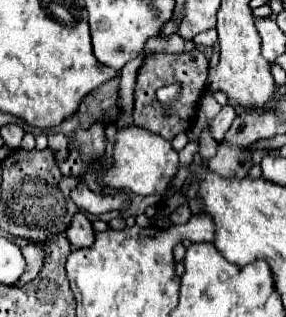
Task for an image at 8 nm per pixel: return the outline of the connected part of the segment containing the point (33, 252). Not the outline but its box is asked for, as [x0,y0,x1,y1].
[17,243,43,287]

